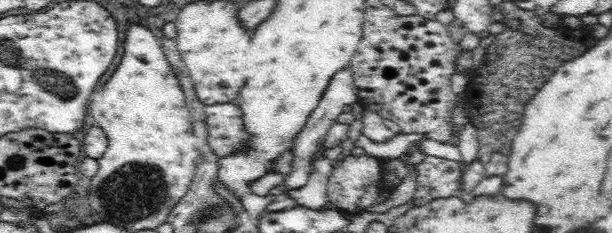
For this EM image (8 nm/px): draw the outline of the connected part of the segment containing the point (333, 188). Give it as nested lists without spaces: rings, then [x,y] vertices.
[[[370,153],[361,154],[361,156],[351,155],[347,158],[341,156],[338,161],[333,163],[333,170],[327,176],[325,194],[327,194],[328,206],[338,209],[340,212],[353,214],[389,200],[396,188],[389,187],[387,180],[384,180],[387,166],[387,159],[375,158]]]

